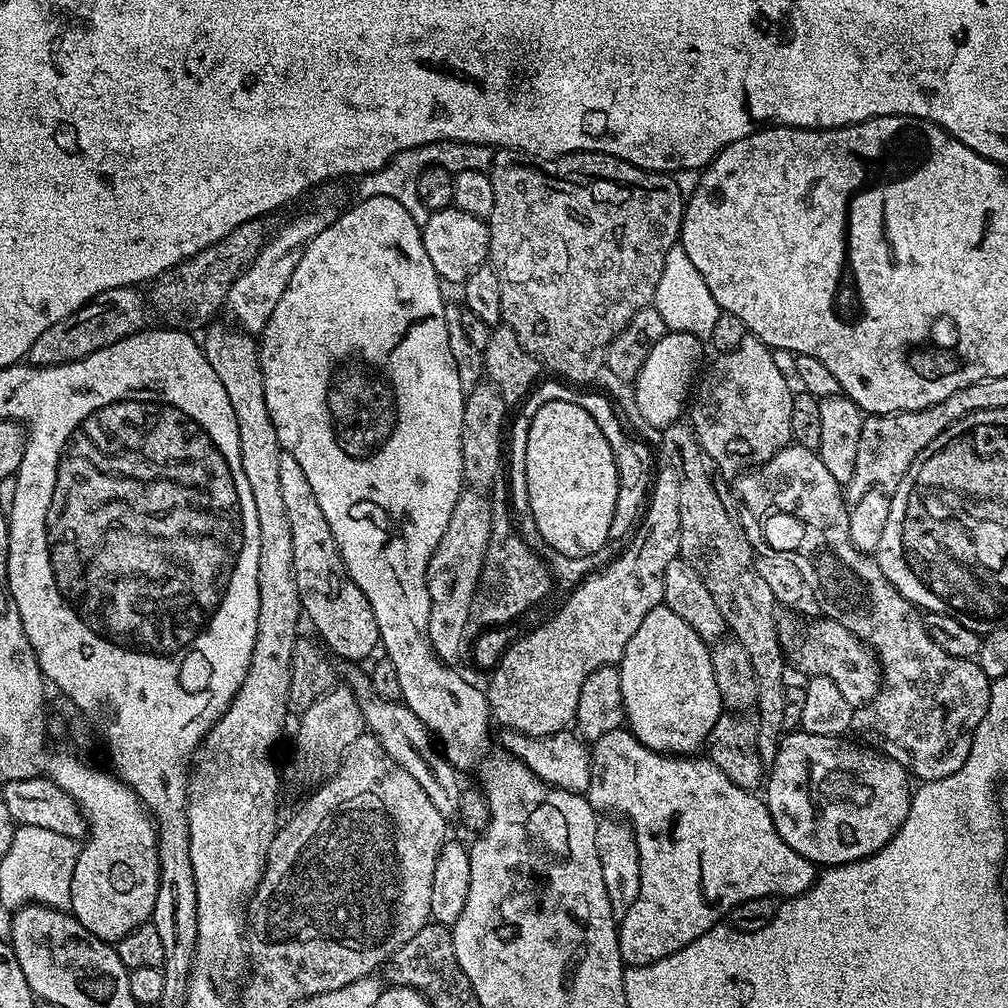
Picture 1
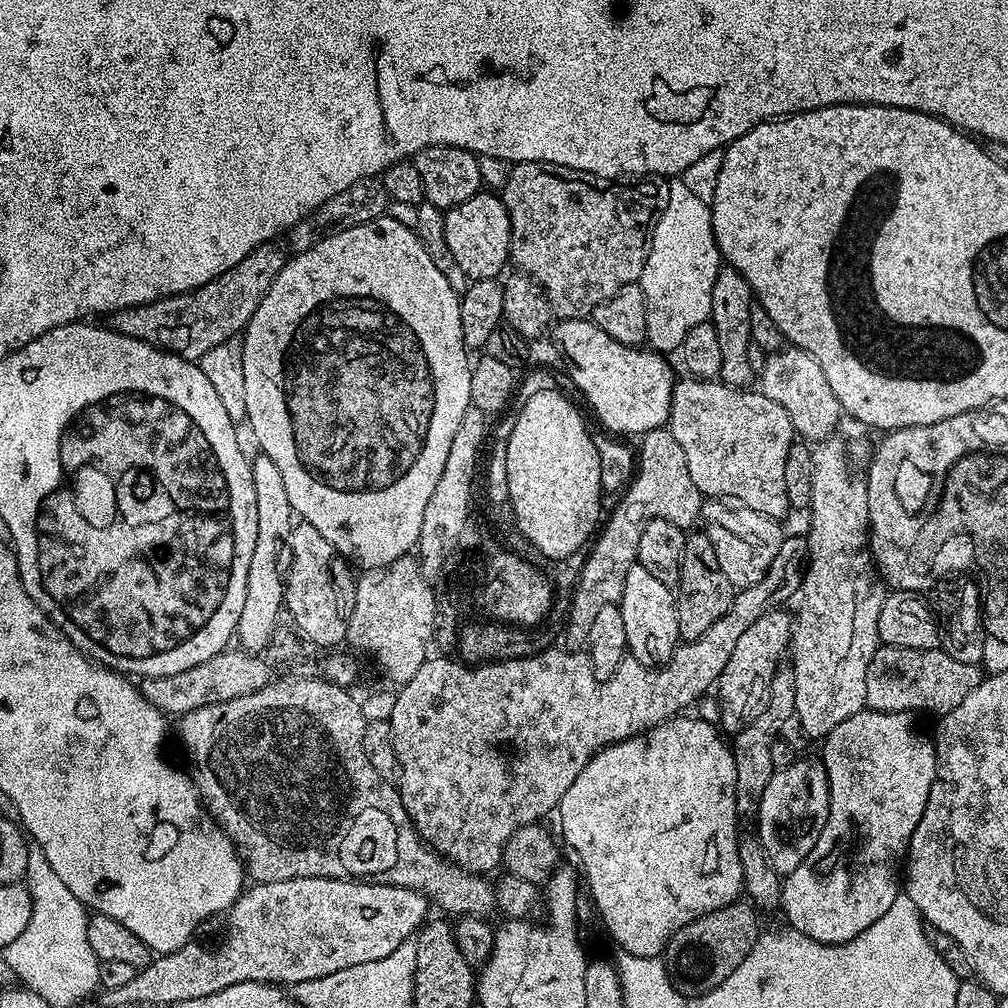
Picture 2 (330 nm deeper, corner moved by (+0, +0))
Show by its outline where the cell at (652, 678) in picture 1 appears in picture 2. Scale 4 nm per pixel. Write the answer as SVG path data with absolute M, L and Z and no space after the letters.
M637 562L630 566L630 574L626 574L626 586L619 605L626 625L626 642L631 659L651 669L667 664L681 643L673 589L658 582L658 578L653 578Z

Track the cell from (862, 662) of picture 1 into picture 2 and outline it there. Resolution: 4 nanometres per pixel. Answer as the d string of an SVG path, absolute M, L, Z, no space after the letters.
M891 646L877 647L872 656L870 666L866 670L866 705L874 712L910 712L920 714L925 708L928 712L943 714L954 710L974 686L978 686L982 679L980 664L967 664L966 662L954 662L950 654L940 648L930 650L914 650L913 648L894 648Z

